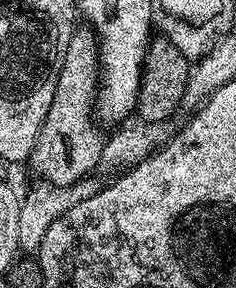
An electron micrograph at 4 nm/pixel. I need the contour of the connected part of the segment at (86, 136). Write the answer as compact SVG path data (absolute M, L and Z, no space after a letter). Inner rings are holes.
M77 28L69 36L69 48L65 48L65 60L61 64L61 76L57 76L57 88L53 92L53 104L49 104L49 112L45 116L45 124L41 124L41 132L37 136L37 144L29 159L29 167L36 179L54 186L71 186L75 182L88 177L98 162L104 161L103 147L105 134L95 127L96 94L99 91L99 39L91 28Z

